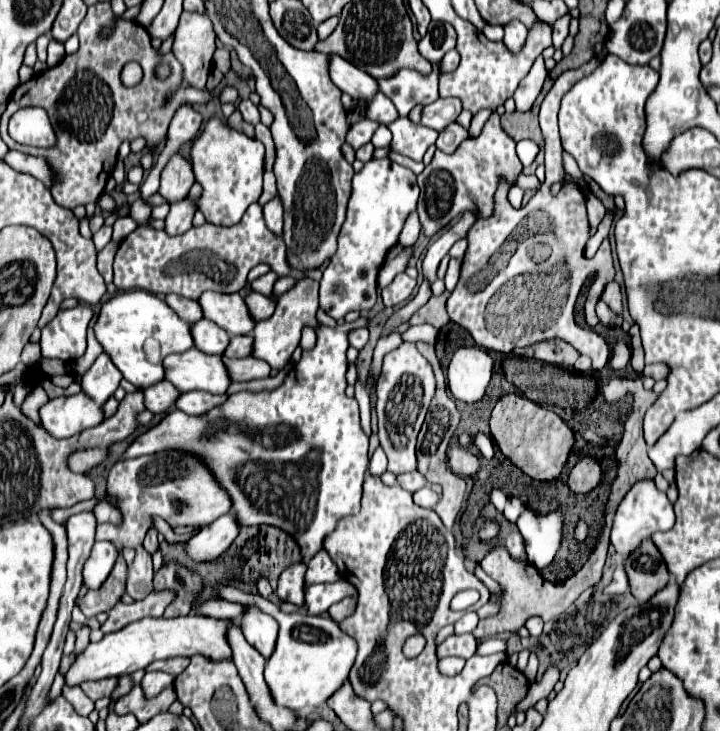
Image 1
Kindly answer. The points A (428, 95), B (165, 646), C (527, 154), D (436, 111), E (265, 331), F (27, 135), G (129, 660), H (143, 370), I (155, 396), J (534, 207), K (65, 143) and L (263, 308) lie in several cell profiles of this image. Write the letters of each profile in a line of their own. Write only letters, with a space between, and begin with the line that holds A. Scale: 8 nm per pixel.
A
B G
C
D
E
F
H
I
J
K
L

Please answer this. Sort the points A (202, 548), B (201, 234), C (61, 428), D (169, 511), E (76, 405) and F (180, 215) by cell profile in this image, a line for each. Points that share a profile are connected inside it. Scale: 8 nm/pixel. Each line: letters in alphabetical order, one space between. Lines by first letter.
A
B
C E
D
F

